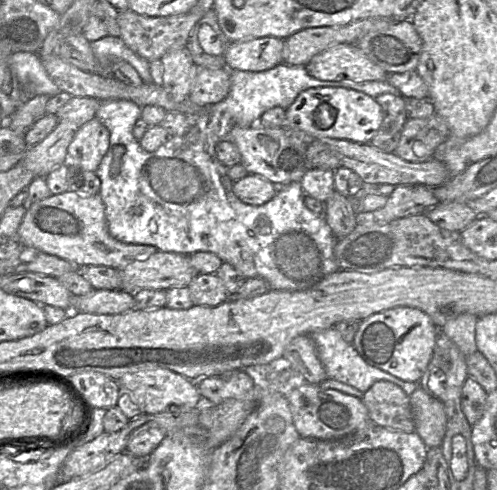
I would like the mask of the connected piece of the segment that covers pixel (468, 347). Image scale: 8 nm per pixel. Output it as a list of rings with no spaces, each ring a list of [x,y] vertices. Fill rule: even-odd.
[[[461,314],[448,321],[439,332],[452,340],[465,356],[469,356],[477,351],[475,329],[478,318],[473,314]]]

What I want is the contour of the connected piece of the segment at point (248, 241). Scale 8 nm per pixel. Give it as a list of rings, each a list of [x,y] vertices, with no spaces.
[[[281,63],[269,70],[260,72],[251,71],[241,71],[241,70],[230,70],[230,81],[231,87],[228,95],[222,101],[212,104],[204,108],[199,112],[195,118],[192,118],[192,124],[183,136],[171,136],[169,140],[160,146],[157,150],[153,152],[148,152],[144,150],[140,142],[135,139],[133,135],[133,128],[136,121],[140,118],[142,108],[136,103],[129,100],[107,100],[102,101],[101,106],[96,113],[96,117],[105,125],[105,127],[110,132],[109,149],[102,158],[99,167],[96,170],[96,175],[101,181],[101,187],[99,195],[105,205],[105,216],[107,220],[108,230],[112,237],[115,239],[127,243],[127,244],[143,244],[151,245],[162,252],[171,252],[184,255],[191,255],[197,252],[212,252],[216,254],[223,262],[231,264],[236,270],[238,270],[246,279],[253,277],[260,277],[265,279],[270,290],[277,291],[301,291],[309,289],[319,283],[326,276],[335,273],[340,270],[335,256],[334,256],[334,246],[337,242],[337,238],[333,234],[330,226],[328,225],[324,214],[315,214],[311,212],[304,203],[305,192],[303,191],[300,182],[292,182],[285,186],[278,186],[278,191],[276,195],[267,203],[259,206],[249,205],[242,202],[232,191],[233,181],[228,177],[228,168],[224,166],[216,157],[215,147],[223,140],[227,140],[229,133],[233,128],[249,128],[255,126],[264,112],[274,107],[281,107],[287,109],[296,99],[296,97],[304,90],[310,88],[318,87],[342,87],[356,90],[367,94],[374,99],[382,94],[393,94],[396,96],[402,96],[400,91],[385,81],[368,81],[368,82],[354,82],[350,80],[343,81],[323,81],[318,80],[310,76],[305,66],[293,66]]]

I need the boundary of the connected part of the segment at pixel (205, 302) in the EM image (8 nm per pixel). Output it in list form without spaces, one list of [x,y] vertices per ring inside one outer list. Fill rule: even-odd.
[[[197,274],[188,285],[194,306],[218,306],[231,298],[216,274]]]

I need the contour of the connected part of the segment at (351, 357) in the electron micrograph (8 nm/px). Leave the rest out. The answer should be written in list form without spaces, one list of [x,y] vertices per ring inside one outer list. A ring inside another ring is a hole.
[[[336,327],[316,332],[310,336],[315,342],[320,360],[327,374],[327,379],[319,384],[323,390],[335,390],[348,396],[362,399],[365,392],[378,381],[388,381],[397,385],[410,398],[419,387],[419,383],[405,382],[395,376],[367,364],[355,350],[354,346],[346,342]]]

